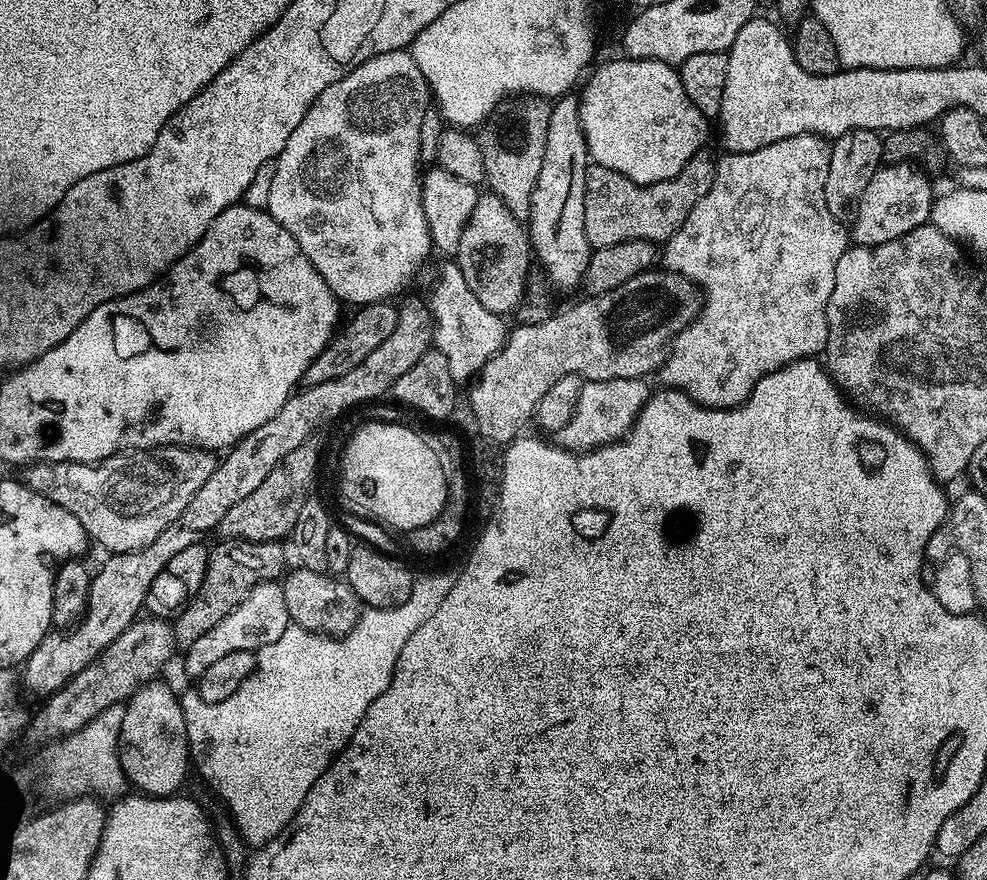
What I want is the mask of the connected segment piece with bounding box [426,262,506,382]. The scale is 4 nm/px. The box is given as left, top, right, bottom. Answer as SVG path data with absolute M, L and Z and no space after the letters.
M455 262L441 266L436 289L426 297L426 303L432 314L435 347L446 354L450 374L454 374L458 382L471 381L482 371L484 363L504 345L505 321L498 314L486 310L486 306L474 298L474 290L466 286L466 278L462 278L460 265Z

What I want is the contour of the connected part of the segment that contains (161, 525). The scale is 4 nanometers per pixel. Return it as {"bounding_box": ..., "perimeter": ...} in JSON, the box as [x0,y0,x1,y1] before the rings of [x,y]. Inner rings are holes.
{"bounding_box":[23,448,218,554],"perimeter":[[[154,448],[136,450],[131,454],[112,456],[109,460],[101,460],[99,464],[79,464],[78,462],[54,462],[53,464],[31,463],[23,469],[23,483],[42,494],[58,506],[70,510],[84,523],[89,537],[100,542],[112,554],[137,552],[150,546],[168,529],[179,521],[180,515],[190,506],[190,502],[206,486],[206,482],[214,474],[218,460],[211,451],[202,448]]]}

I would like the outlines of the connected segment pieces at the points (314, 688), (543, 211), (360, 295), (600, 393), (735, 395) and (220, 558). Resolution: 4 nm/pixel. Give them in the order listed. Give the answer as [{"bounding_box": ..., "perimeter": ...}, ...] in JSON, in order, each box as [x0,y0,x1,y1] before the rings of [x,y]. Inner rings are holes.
[{"bounding_box":[180,572,453,820],"perimeter":[[[444,572],[417,575],[410,598],[402,602],[402,606],[361,611],[356,628],[339,638],[290,626],[278,642],[270,642],[270,646],[259,649],[256,671],[233,696],[226,698],[226,702],[206,702],[196,690],[180,696],[195,767],[196,764],[200,767],[205,782],[224,799],[234,819],[240,820],[243,816],[295,817],[314,782],[318,782],[321,774],[348,747],[366,710],[370,710],[372,703],[392,684],[402,646],[406,646],[414,630],[442,606],[446,594],[450,594],[452,581],[453,577]]]},{"bounding_box":[526,94,594,290],"perimeter":[[[572,94],[559,97],[552,104],[550,126],[546,130],[546,154],[542,154],[542,171],[538,174],[538,186],[534,186],[532,210],[526,221],[535,259],[547,274],[548,283],[556,290],[581,287],[594,251],[586,238],[584,221],[584,191],[589,163],[580,101]]]},{"bounding_box":[267,51,434,305],"perimeter":[[[411,51],[387,52],[378,54],[362,66],[358,66],[350,74],[346,74],[338,82],[326,86],[322,94],[310,106],[306,118],[298,122],[298,130],[290,134],[286,146],[280,151],[274,161],[274,182],[270,182],[270,202],[267,206],[269,214],[275,218],[294,238],[300,246],[301,252],[311,261],[312,265],[322,274],[322,278],[329,284],[332,291],[345,305],[379,304],[391,301],[412,280],[412,275],[424,264],[428,251],[433,251],[434,245],[428,229],[426,214],[422,204],[422,163],[420,161],[420,139],[422,138],[423,120],[430,113],[430,89],[422,70],[418,70],[418,62],[414,62]]]},{"bounding_box":[559,378,650,452],"perimeter":[[[610,378],[609,380],[585,380],[582,386],[582,394],[578,394],[578,414],[574,414],[574,422],[570,422],[568,428],[568,442],[561,442],[559,447],[568,449],[569,452],[590,452],[593,448],[601,448],[607,444],[614,444],[617,440],[623,440],[632,431],[636,423],[636,416],[640,413],[648,397],[650,388],[647,388],[643,379],[634,378]]]},{"bounding_box":[658,136,850,408],"perimeter":[[[795,136],[782,142],[774,142],[770,146],[762,146],[753,152],[730,152],[721,155],[716,162],[714,186],[706,190],[706,198],[698,201],[698,206],[690,210],[686,222],[663,245],[662,264],[669,272],[677,272],[685,276],[691,284],[696,285],[702,293],[702,307],[695,320],[691,320],[675,338],[673,338],[663,364],[658,369],[661,385],[664,388],[677,388],[685,392],[696,404],[703,408],[738,408],[748,401],[749,394],[756,388],[766,374],[778,370],[795,360],[816,358],[823,353],[828,337],[826,309],[830,302],[830,294],[834,294],[834,270],[838,270],[838,258],[850,246],[850,232],[845,225],[830,214],[830,206],[826,206],[824,183],[830,170],[829,141],[822,136]]]},{"bounding_box":[176,542,285,646],"perimeter":[[[224,542],[212,555],[212,565],[208,568],[208,581],[199,596],[179,613],[180,622],[176,624],[178,640],[181,645],[192,646],[200,636],[206,635],[226,614],[230,614],[249,596],[254,588],[265,582],[276,582],[285,575],[284,544]]]}]

